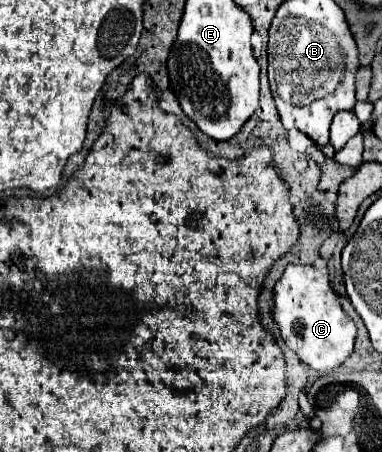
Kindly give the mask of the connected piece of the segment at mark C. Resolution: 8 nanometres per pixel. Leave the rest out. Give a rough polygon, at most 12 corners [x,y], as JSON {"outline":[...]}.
{"outline":[[289,264],[273,318],[303,364],[333,372],[357,326],[327,268]]}

